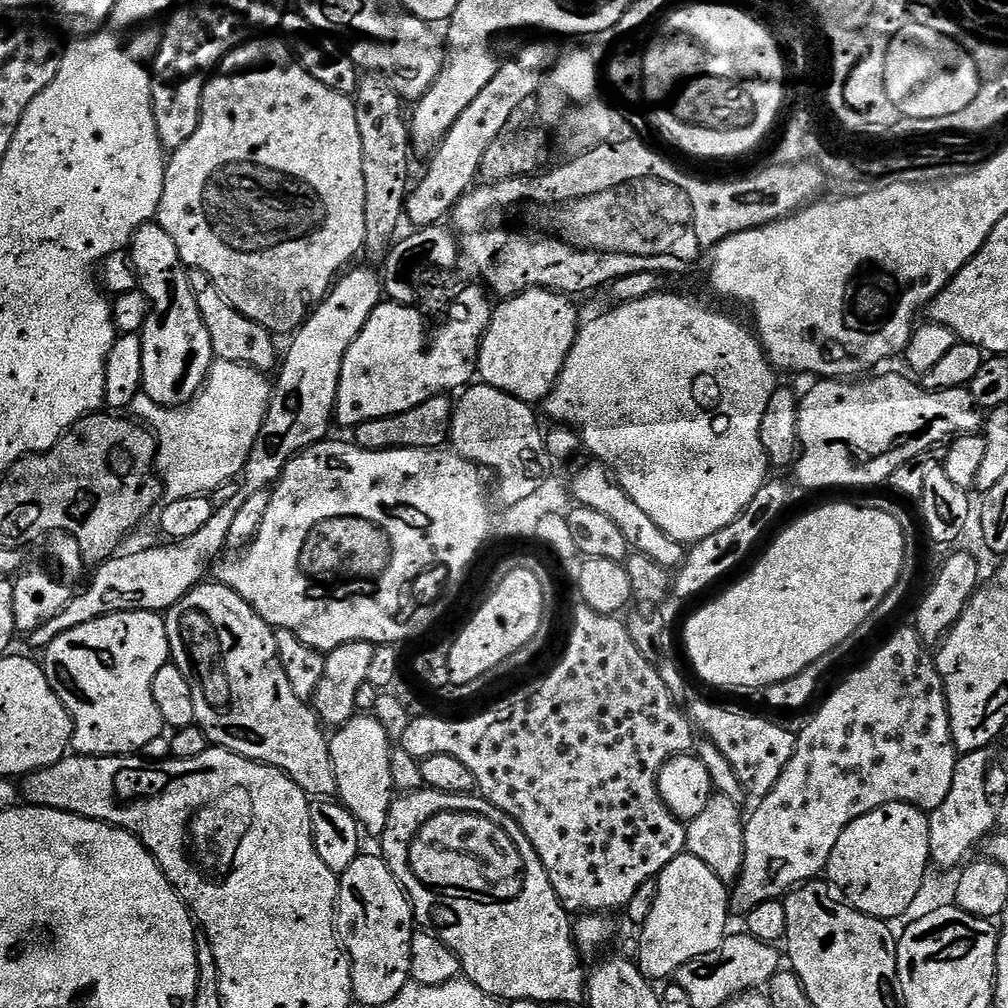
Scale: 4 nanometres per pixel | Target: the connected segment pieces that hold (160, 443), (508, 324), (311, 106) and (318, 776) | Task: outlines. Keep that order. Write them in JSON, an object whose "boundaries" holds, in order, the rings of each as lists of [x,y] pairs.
{"boundaries":[[[[213,359],[208,379],[189,404],[164,408],[146,395],[134,398],[131,415],[147,425],[156,437],[154,468],[165,501],[211,494],[222,482],[236,480],[243,473],[272,397],[271,391],[260,393],[255,378],[238,362]]],[[[528,288],[519,296],[505,299],[501,303],[504,305],[491,313],[488,331],[480,342],[479,379],[514,398],[525,400],[527,404],[536,406],[543,402],[556,385],[556,379],[576,341],[578,323],[572,300],[571,295],[553,292],[551,288]]],[[[257,38],[235,48],[229,56],[220,61],[218,71],[205,84],[200,103],[198,130],[194,130],[190,139],[167,157],[162,198],[156,211],[156,220],[162,230],[166,230],[170,238],[174,238],[184,265],[206,274],[209,285],[213,289],[217,288],[227,303],[234,305],[255,324],[263,326],[267,332],[292,334],[308,319],[309,312],[328,295],[342,270],[353,263],[351,260],[359,252],[365,251],[366,182],[362,178],[362,138],[358,138],[355,99],[330,90],[330,86],[322,86],[318,78],[310,78],[310,74],[306,74],[304,67],[296,61],[287,43],[280,38],[272,39],[276,38]]],[[[201,582],[192,591],[187,592],[173,608],[168,609],[164,625],[168,631],[168,647],[170,649],[170,660],[186,674],[186,682],[190,682],[190,694],[194,694],[194,714],[196,724],[208,735],[209,741],[215,747],[225,748],[227,752],[233,752],[239,756],[245,756],[247,760],[256,760],[259,764],[268,764],[271,768],[276,768],[280,772],[286,773],[291,780],[299,786],[303,792],[307,792],[312,798],[332,798],[337,795],[336,775],[332,765],[332,755],[328,749],[329,737],[324,736],[325,729],[322,721],[315,711],[305,701],[294,694],[290,686],[290,678],[286,678],[286,670],[282,670],[282,662],[278,660],[278,650],[276,649],[276,633],[271,624],[267,624],[254,609],[245,602],[232,588],[227,588],[219,582]]]]}

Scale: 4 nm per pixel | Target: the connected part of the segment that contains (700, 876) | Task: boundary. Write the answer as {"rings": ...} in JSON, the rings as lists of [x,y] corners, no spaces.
{"rings":[[[687,854],[674,858],[656,880],[654,910],[639,929],[640,972],[649,981],[667,981],[686,962],[718,950],[723,942],[730,917],[730,892],[718,874],[698,858]]]}

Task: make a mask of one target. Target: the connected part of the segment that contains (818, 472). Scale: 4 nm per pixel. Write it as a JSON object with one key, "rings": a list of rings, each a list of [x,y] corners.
{"rings":[[[907,375],[904,376],[880,376],[877,380],[864,380],[868,378],[860,378],[855,382],[849,382],[844,378],[824,378],[819,382],[816,382],[816,385],[813,386],[812,389],[809,390],[805,396],[802,396],[800,400],[800,413],[798,414],[798,438],[800,439],[800,443],[798,445],[798,459],[794,465],[794,473],[796,472],[796,480],[801,484],[804,488],[872,488],[875,484],[880,484],[883,482],[891,481],[892,475],[894,474],[894,470],[898,470],[898,466],[902,466],[903,464],[911,464],[917,458],[923,457],[920,456],[923,454],[927,448],[932,448],[935,444],[943,445],[945,442],[951,441],[953,438],[957,436],[967,436],[969,434],[975,433],[977,429],[981,427],[982,424],[982,412],[981,409],[977,408],[976,403],[974,402],[974,398],[972,397],[971,391],[968,388],[955,388],[954,390],[942,390],[941,392],[928,392],[926,389],[920,387],[919,383],[907,380],[909,377]]]}

